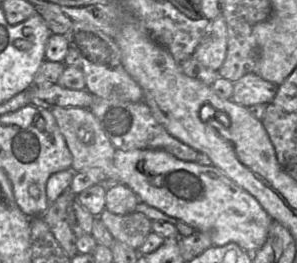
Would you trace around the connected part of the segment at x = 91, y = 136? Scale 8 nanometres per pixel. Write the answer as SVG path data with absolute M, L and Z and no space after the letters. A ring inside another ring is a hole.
M53 107L50 111L72 154L71 169L73 172L78 173L90 168L100 168L106 175L106 182L100 183L105 189L112 184L121 184L118 182L118 173L113 165L116 148L108 140L101 125L91 111L86 108L77 107Z

